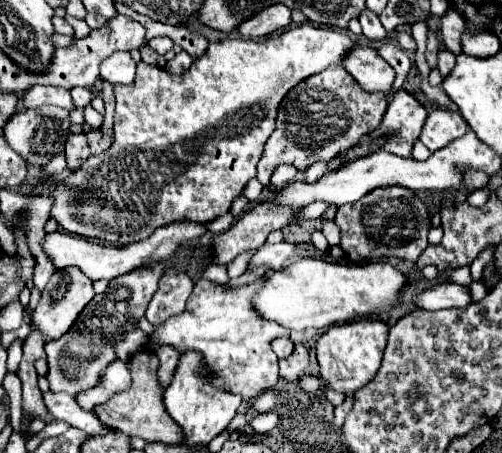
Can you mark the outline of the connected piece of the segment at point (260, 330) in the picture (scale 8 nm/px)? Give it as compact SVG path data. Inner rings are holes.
M261 276L247 286L231 290L219 284L213 286L213 282L203 278L197 280L195 290L187 300L187 312L173 316L171 320L167 320L167 324L155 328L155 332L149 336L149 342L171 344L179 352L201 352L209 368L215 370L221 380L225 378L225 384L227 388L231 388L231 392L241 394L247 402L257 398L261 392L273 388L279 380L278 357L271 350L271 342L275 338L291 338L293 342L303 344L309 340L305 332L293 332L277 322L259 316L251 300L259 292L259 288L263 288L265 280L267 276Z

